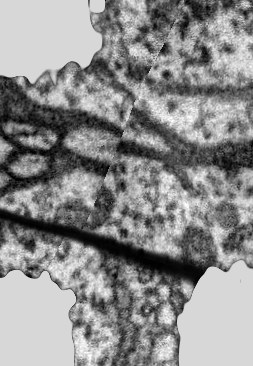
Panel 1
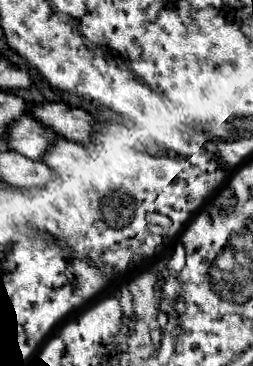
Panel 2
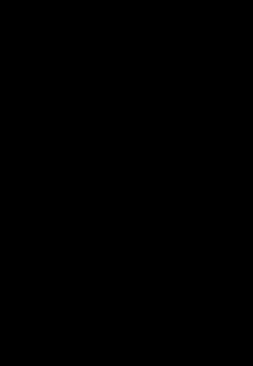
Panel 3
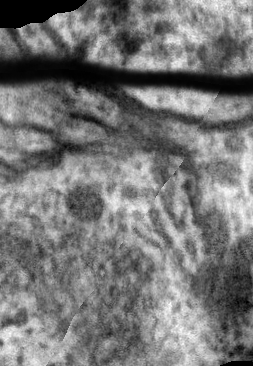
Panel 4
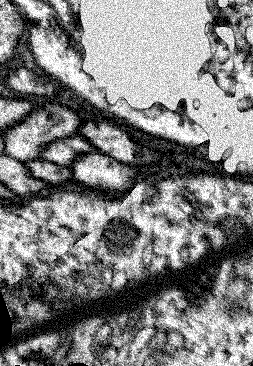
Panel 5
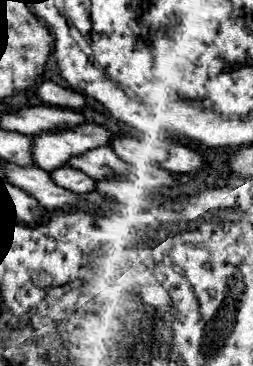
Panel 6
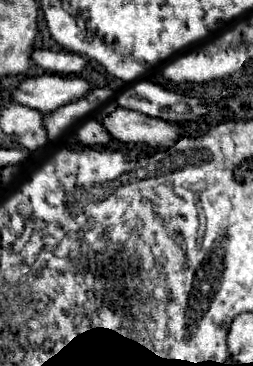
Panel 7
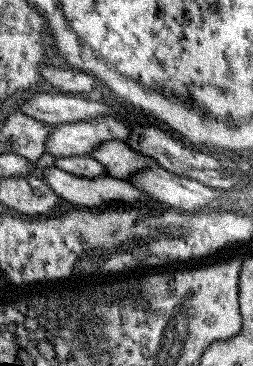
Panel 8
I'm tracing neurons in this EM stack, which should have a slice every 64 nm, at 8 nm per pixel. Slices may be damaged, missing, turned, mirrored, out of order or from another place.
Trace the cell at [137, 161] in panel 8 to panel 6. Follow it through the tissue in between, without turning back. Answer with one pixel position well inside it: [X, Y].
[103, 165]

